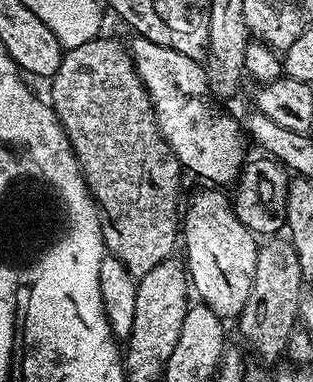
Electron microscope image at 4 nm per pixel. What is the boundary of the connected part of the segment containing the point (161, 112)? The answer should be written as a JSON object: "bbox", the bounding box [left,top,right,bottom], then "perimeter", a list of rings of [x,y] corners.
{"bbox":[129,37,245,184],"perimeter":[[[135,37],[132,40],[132,43],[129,43],[129,50],[131,59],[135,63],[135,71],[151,99],[151,108],[155,110],[155,120],[159,126],[159,131],[171,147],[171,152],[179,158],[180,164],[186,170],[188,167],[193,174],[208,179],[211,182],[208,184],[234,184],[245,166],[245,158],[243,159],[245,131],[240,120],[238,123],[231,115],[218,115],[217,112],[207,108],[207,103],[203,100],[203,94],[208,94],[209,91],[206,70],[196,60],[185,57],[185,53],[177,53],[168,47],[153,45],[153,41],[148,39]]]}

